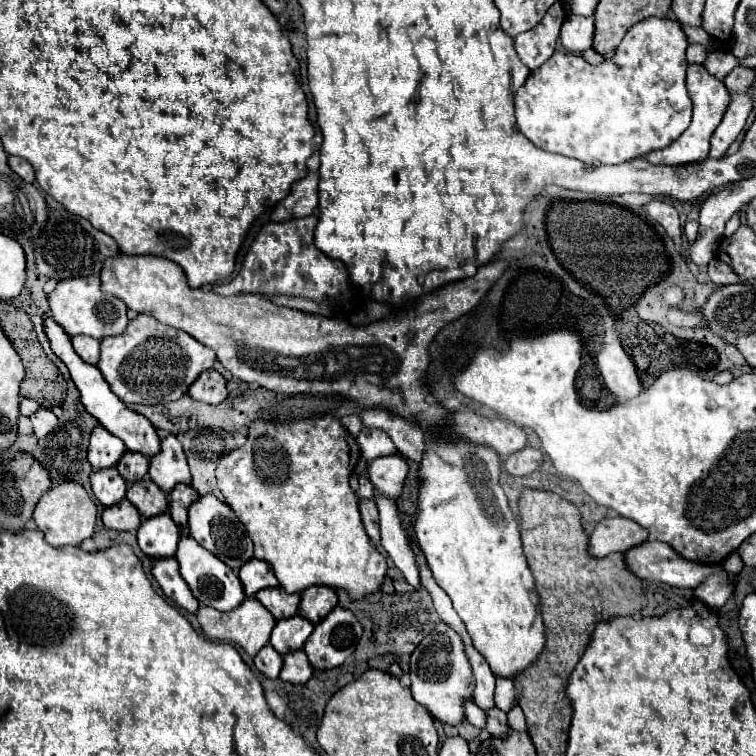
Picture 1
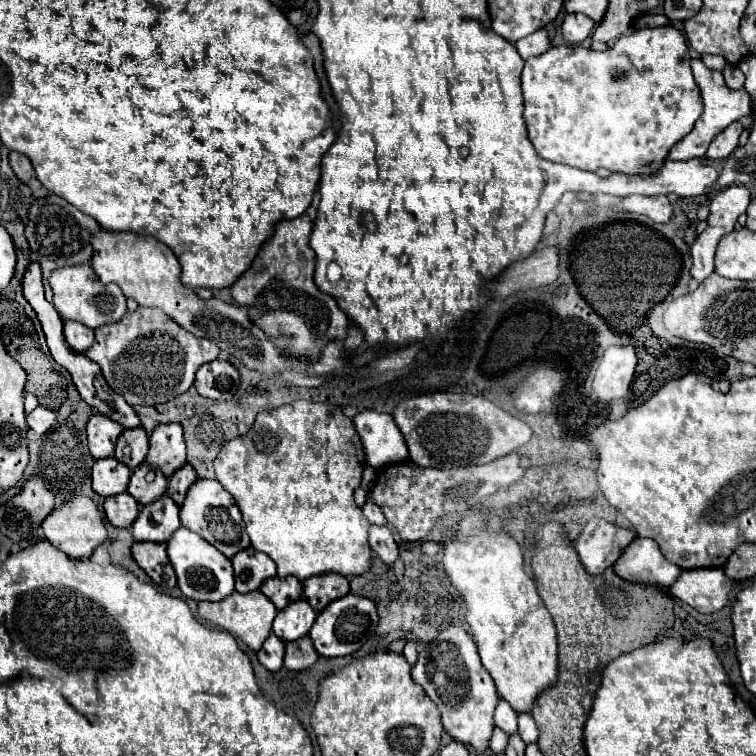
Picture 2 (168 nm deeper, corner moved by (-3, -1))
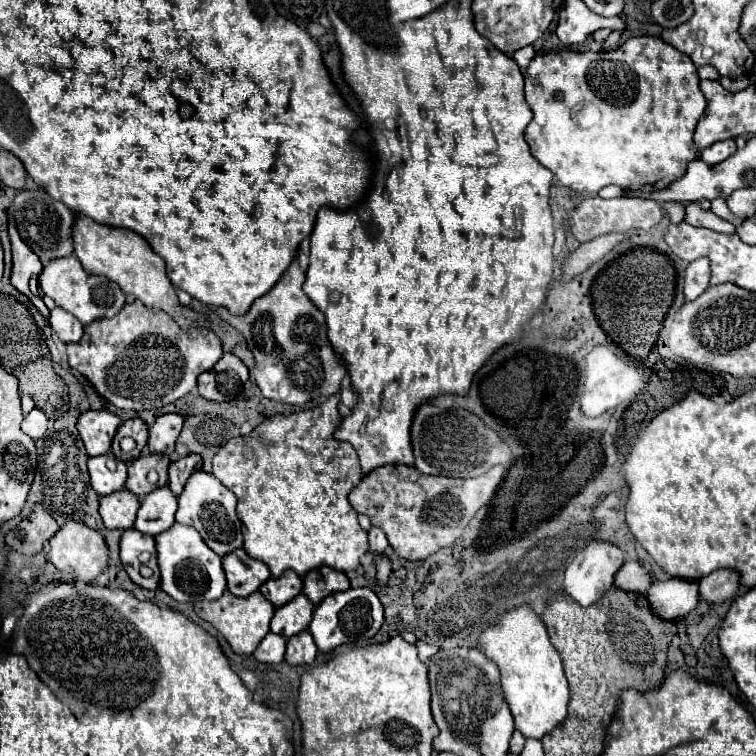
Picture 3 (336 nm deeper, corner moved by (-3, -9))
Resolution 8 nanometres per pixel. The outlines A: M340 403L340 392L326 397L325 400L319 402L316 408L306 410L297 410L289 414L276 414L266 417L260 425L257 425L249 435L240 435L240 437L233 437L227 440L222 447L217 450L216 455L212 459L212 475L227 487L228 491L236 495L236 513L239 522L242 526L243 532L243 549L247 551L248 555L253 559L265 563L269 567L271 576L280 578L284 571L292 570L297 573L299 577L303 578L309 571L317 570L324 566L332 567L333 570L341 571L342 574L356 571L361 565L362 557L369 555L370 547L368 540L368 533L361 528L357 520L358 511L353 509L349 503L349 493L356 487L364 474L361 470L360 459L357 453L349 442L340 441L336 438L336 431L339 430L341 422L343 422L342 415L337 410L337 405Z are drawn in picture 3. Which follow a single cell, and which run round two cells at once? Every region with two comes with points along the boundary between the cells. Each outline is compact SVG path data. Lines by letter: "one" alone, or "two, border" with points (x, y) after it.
A: one

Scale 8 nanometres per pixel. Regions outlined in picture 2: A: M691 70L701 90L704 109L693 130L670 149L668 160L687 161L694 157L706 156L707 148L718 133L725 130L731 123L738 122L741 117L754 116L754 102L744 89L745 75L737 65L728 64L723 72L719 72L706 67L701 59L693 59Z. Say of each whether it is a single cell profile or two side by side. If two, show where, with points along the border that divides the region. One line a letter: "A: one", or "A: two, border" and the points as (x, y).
A: two, border (722, 72), (723, 80), (730, 88), (743, 88)

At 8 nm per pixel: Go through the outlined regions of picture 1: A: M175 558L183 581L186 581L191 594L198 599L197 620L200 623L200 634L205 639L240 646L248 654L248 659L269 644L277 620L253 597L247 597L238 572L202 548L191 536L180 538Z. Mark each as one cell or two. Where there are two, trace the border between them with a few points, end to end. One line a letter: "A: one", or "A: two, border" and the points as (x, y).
A: two, border (246, 596), (244, 601), (229, 611), (219, 611), (214, 607), (205, 605), (199, 607)

